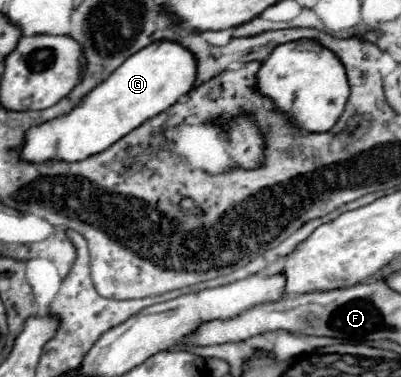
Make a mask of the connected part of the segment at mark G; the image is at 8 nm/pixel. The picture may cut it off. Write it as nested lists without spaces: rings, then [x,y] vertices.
[[[155,41],[131,55],[107,81],[99,83],[87,97],[83,97],[81,105],[71,113],[39,127],[31,127],[21,157],[25,161],[43,163],[49,159],[81,161],[89,155],[101,153],[143,121],[177,103],[193,89],[195,79],[197,59],[187,47],[177,41]]]

